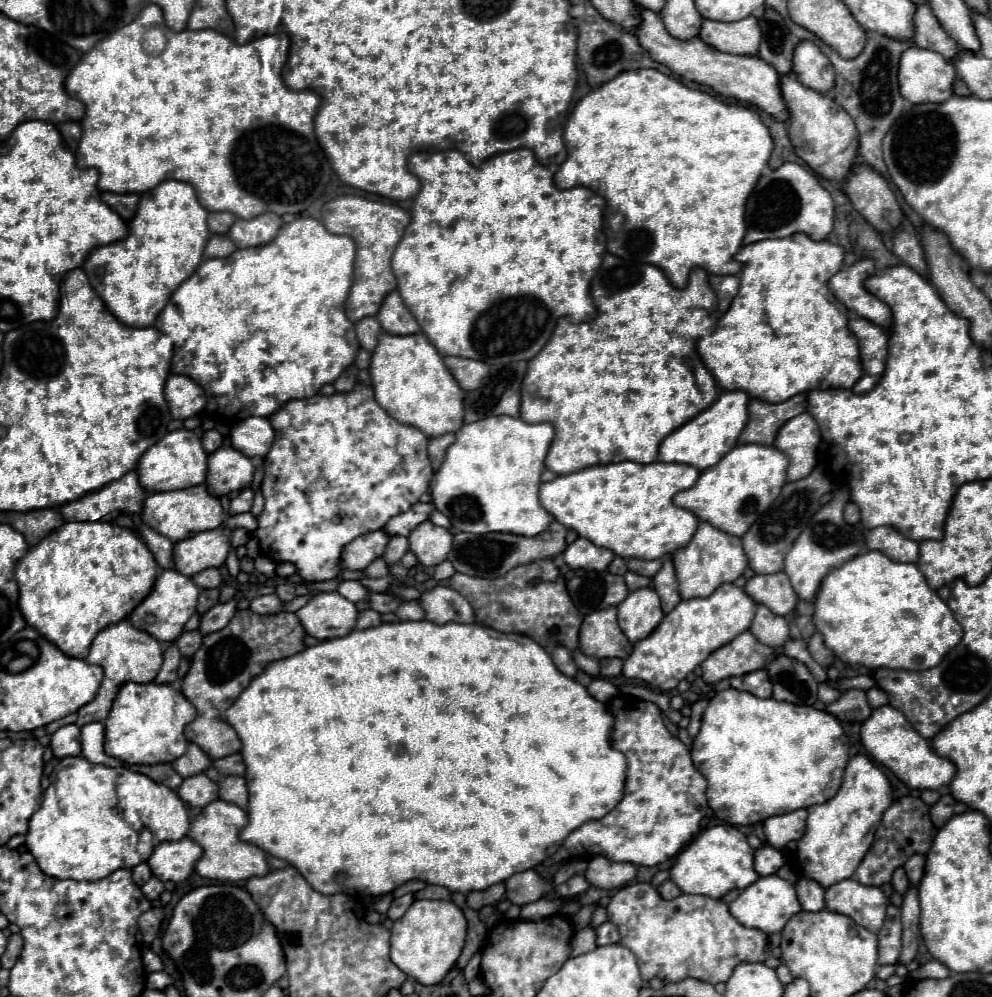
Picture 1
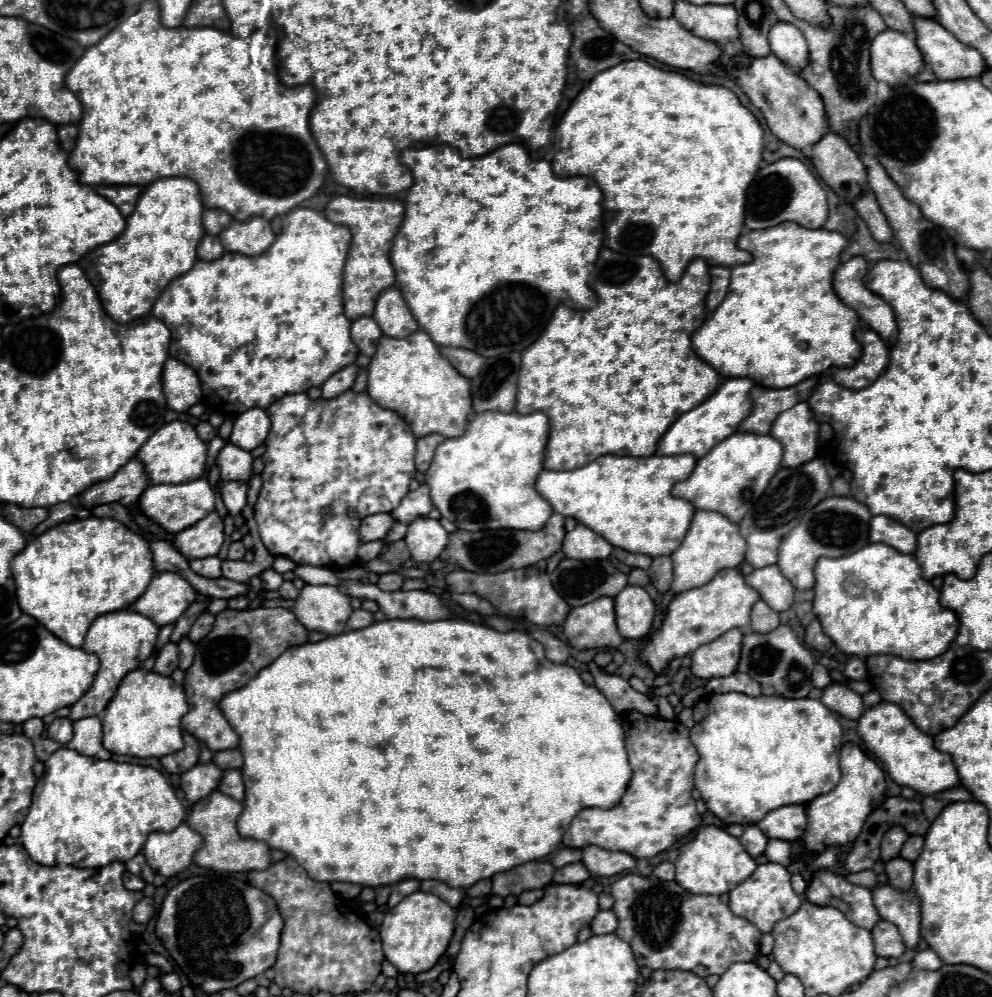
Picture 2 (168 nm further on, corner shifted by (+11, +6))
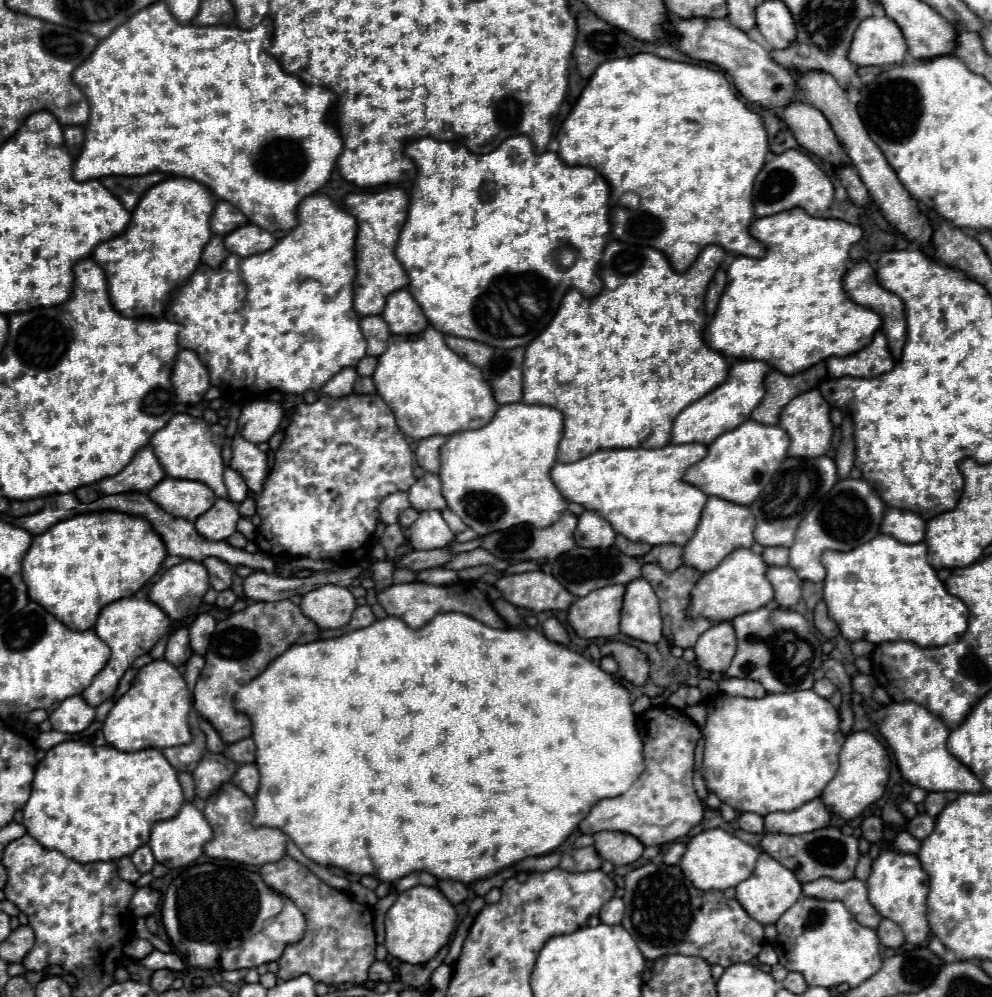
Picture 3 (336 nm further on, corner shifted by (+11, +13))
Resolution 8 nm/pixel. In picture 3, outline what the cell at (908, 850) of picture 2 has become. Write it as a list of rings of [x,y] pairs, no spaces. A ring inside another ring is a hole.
[[[918,814],[916,818],[912,818],[908,824],[906,824],[906,830],[918,838],[918,840],[924,840],[932,830],[934,830],[934,818],[928,816],[928,814]]]

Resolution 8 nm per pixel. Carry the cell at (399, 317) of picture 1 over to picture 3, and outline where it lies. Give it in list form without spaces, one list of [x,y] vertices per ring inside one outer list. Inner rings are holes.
[[[396,290],[386,298],[382,318],[388,322],[390,332],[400,336],[418,334],[428,328],[428,318],[408,290]]]

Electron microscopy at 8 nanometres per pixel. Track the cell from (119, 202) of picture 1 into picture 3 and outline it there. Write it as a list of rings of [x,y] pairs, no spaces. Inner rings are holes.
[[[152,172],[140,178],[102,178],[100,182],[104,186],[108,186],[108,190],[112,190],[112,194],[116,194],[116,198],[120,198],[120,202],[124,204],[126,210],[134,210],[134,206],[138,204],[138,200],[142,198],[142,194],[152,188],[154,184],[158,184],[162,180],[162,172]]]

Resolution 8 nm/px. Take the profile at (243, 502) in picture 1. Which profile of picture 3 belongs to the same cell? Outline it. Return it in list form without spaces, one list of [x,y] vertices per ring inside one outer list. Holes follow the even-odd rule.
[[[226,468],[224,482],[226,482],[226,488],[228,488],[228,498],[232,502],[240,504],[248,496],[248,488],[244,486],[244,478],[240,476],[240,472],[236,472],[232,468]]]

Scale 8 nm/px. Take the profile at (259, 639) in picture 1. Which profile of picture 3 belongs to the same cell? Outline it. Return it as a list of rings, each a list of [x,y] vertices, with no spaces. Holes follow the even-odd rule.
[[[292,600],[280,602],[254,602],[238,614],[232,614],[228,620],[218,622],[216,632],[212,634],[210,648],[206,658],[206,666],[202,670],[200,682],[194,690],[194,710],[212,726],[216,726],[218,734],[226,744],[238,742],[242,738],[252,736],[252,722],[246,714],[238,714],[234,708],[234,696],[242,686],[240,676],[248,676],[248,682],[258,678],[266,666],[284,654],[292,644],[308,644],[320,638],[320,628],[316,622],[306,618],[298,604]]]

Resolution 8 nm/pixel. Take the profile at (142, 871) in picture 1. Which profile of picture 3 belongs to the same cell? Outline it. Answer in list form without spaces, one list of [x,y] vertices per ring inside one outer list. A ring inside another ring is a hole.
[[[140,846],[132,856],[132,862],[134,862],[134,866],[138,868],[138,872],[150,872],[152,870],[152,866],[156,864],[156,860],[154,860],[154,854],[152,854],[152,850],[150,850],[150,846]]]

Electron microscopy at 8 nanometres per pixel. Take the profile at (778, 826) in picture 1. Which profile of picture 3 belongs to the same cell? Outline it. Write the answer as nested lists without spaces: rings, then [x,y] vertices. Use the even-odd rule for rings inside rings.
[[[820,798],[806,802],[792,812],[772,812],[764,816],[766,830],[780,830],[784,834],[804,834],[828,826],[832,812],[822,804]]]

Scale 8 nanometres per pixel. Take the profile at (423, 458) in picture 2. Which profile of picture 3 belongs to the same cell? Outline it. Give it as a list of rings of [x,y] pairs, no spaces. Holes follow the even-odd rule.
[[[432,436],[418,442],[416,460],[426,472],[436,474],[440,470],[440,448],[444,442],[446,442],[444,436]]]

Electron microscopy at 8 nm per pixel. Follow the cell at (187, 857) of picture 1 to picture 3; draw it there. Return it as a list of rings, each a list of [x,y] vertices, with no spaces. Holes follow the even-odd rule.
[[[184,802],[180,812],[174,818],[156,822],[152,826],[152,836],[150,836],[148,844],[154,852],[156,862],[160,862],[168,868],[182,868],[182,866],[192,864],[204,852],[204,844],[210,842],[212,836],[214,836],[214,832],[210,828],[210,824],[206,822],[204,814],[192,802]]]

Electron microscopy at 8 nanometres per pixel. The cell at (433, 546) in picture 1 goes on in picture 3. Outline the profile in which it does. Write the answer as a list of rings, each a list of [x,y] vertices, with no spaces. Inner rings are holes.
[[[438,510],[420,512],[418,520],[408,530],[410,530],[408,540],[414,550],[432,550],[454,542],[454,534]]]

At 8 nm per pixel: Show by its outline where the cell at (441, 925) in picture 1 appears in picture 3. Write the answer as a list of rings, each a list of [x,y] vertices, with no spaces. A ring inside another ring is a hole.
[[[414,886],[400,892],[396,902],[386,914],[386,940],[384,946],[390,956],[408,964],[424,964],[446,946],[456,930],[456,910],[450,900],[438,890],[428,886]]]

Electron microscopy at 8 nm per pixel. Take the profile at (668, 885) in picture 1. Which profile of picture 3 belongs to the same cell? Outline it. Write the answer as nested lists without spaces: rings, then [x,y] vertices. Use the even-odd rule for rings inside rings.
[[[684,842],[670,844],[668,850],[666,850],[666,854],[664,854],[664,864],[678,864],[680,858],[682,858],[682,854],[684,854],[684,850],[686,850]]]

